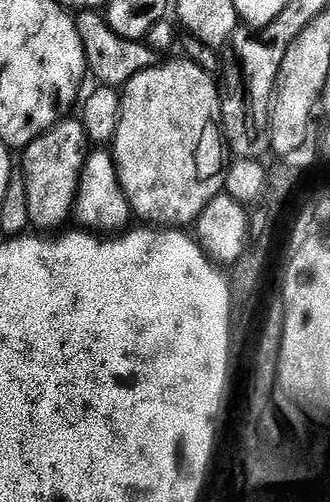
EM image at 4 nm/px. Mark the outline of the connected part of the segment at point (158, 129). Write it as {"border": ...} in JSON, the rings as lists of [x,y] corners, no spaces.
{"border":[[[180,59],[180,61],[169,61],[164,65],[164,63],[158,63],[153,66],[152,69],[144,69],[139,75],[135,75],[135,79],[131,79],[129,82],[124,85],[124,87],[120,90],[121,95],[121,118],[119,119],[119,127],[117,128],[117,134],[113,136],[113,140],[111,142],[111,152],[113,154],[113,161],[117,165],[117,174],[119,175],[119,183],[123,187],[123,191],[127,195],[127,199],[129,200],[129,205],[133,208],[133,217],[139,219],[142,217],[142,222],[148,223],[153,227],[189,227],[196,222],[197,217],[203,210],[207,207],[207,203],[211,203],[211,199],[215,199],[218,193],[222,192],[225,187],[225,175],[224,172],[227,168],[227,160],[225,161],[225,157],[227,158],[227,146],[226,142],[223,140],[223,129],[219,122],[222,120],[222,98],[223,93],[222,90],[217,90],[217,85],[215,82],[214,74],[208,73],[201,66],[197,66],[193,61],[188,61],[186,59]]]}

